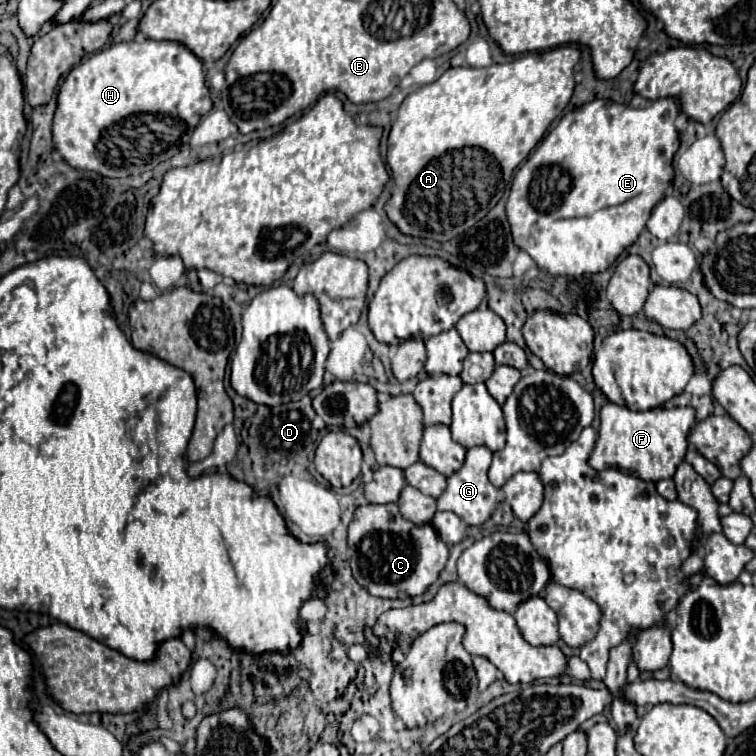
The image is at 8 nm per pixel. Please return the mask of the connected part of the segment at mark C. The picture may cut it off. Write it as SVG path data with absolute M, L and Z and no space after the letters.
M363 504L349 524L351 570L355 580L373 596L399 598L399 592L421 596L439 578L449 560L449 546L431 524L413 524L399 514L397 504Z

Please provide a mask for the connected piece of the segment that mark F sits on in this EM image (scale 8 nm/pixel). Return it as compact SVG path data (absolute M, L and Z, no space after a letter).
M607 402L601 408L601 424L599 424L599 432L597 432L597 442L595 442L595 450L589 458L589 464L595 470L605 470L605 468L621 468L621 470L633 470L635 476L639 476L641 480L663 480L663 478L673 478L677 464L683 460L685 450L687 450L687 434L695 422L695 412L693 408L653 408L647 412L631 412L625 406L617 406L613 402Z

